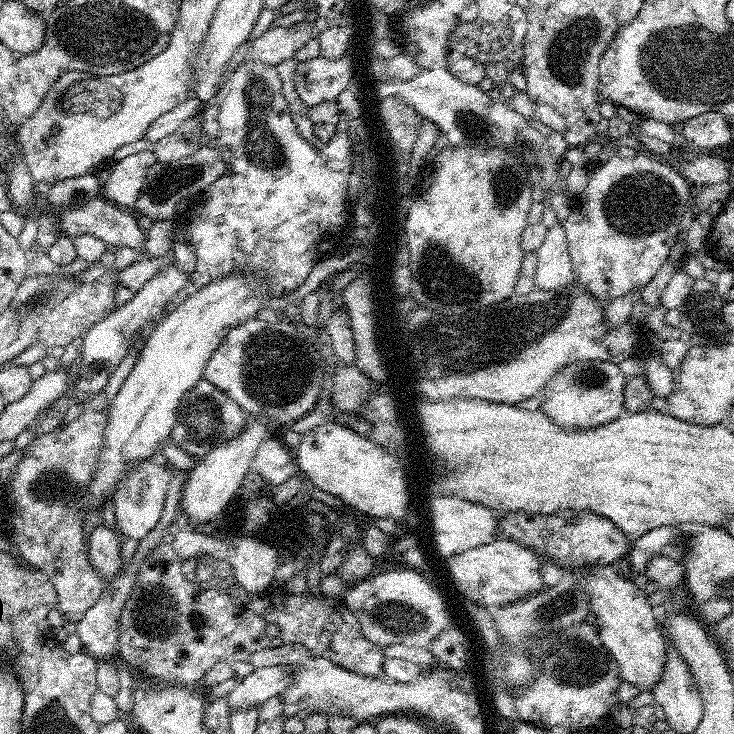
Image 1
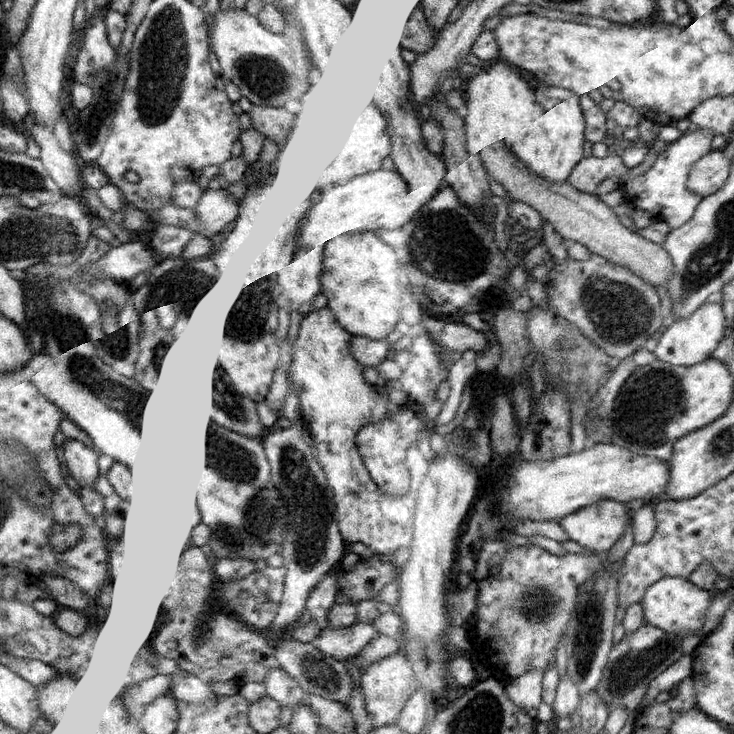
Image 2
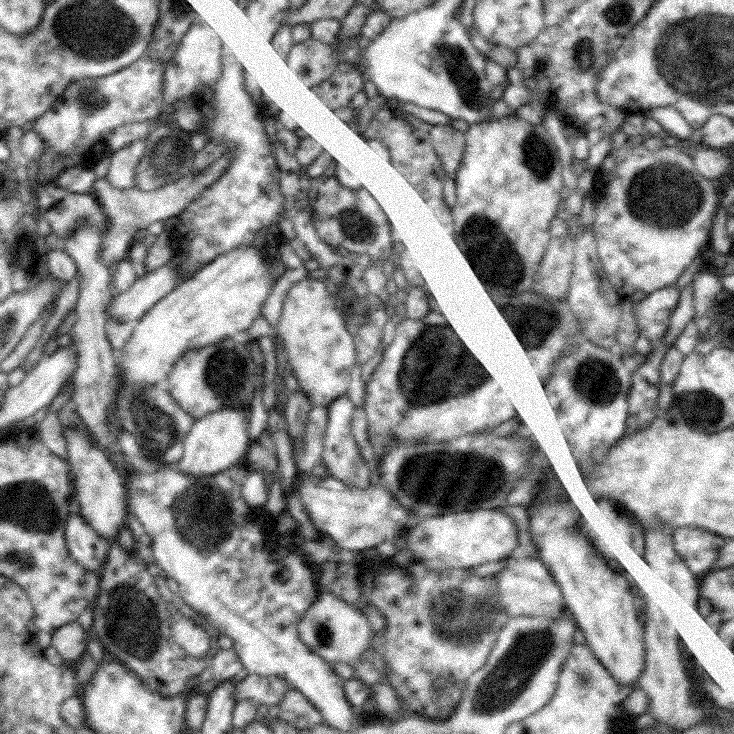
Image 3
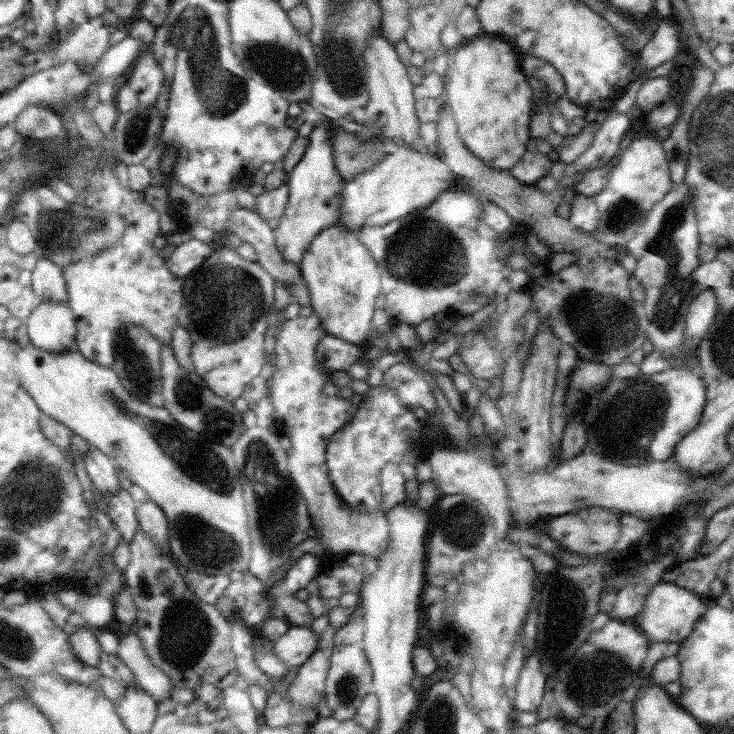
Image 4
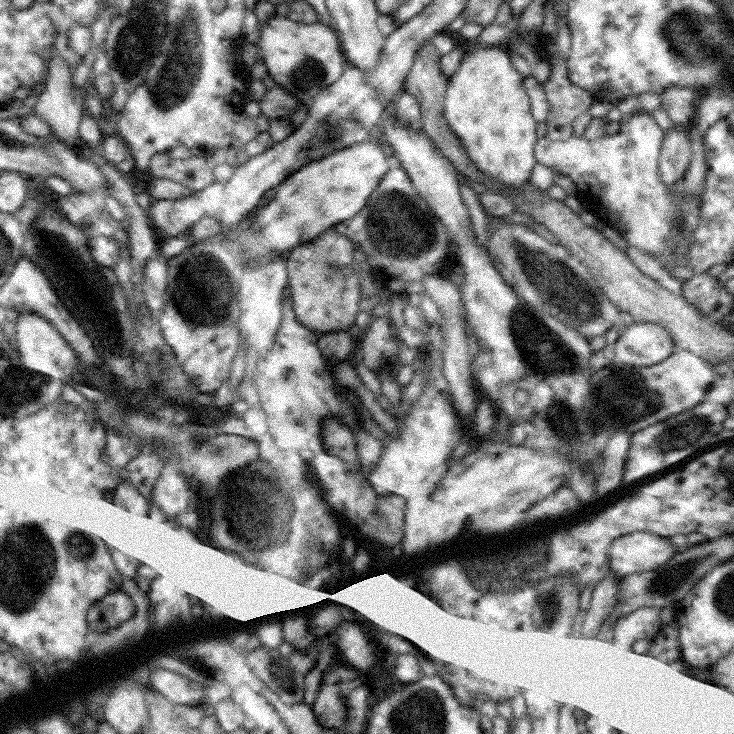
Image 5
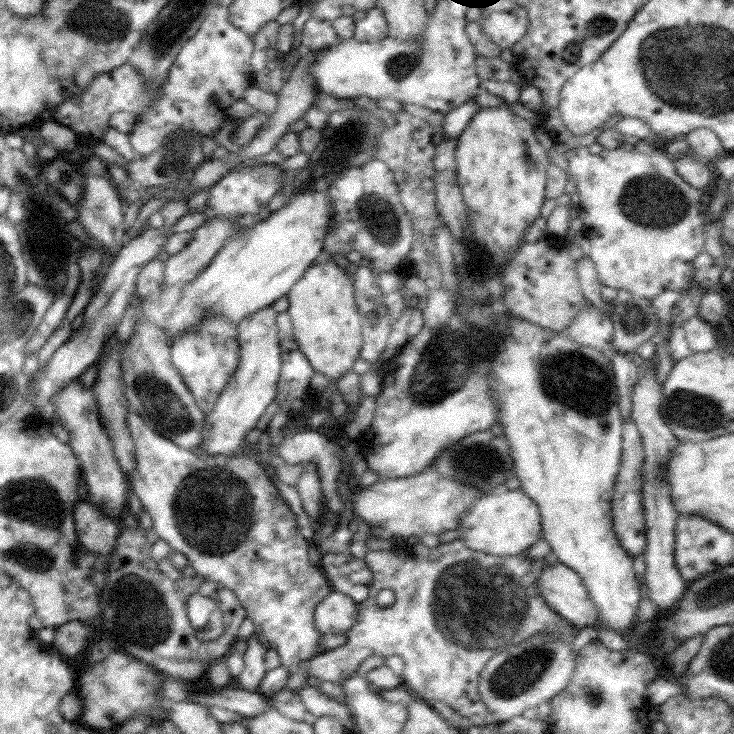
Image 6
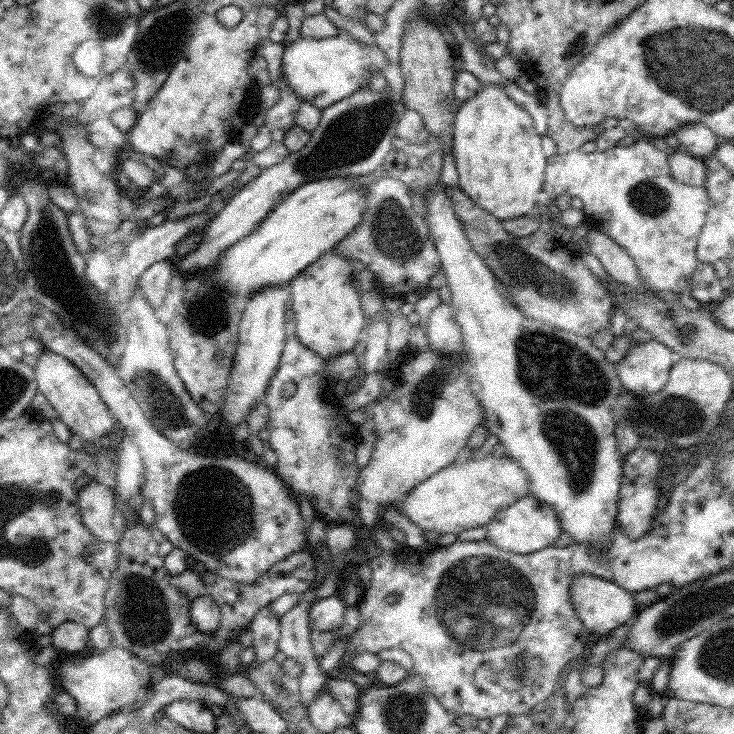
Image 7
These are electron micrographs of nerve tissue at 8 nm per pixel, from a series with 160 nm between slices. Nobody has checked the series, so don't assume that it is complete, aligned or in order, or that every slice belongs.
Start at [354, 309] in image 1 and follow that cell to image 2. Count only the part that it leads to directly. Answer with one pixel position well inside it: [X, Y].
[361, 283]

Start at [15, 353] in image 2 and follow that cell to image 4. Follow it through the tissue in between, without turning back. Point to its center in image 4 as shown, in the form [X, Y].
[51, 326]

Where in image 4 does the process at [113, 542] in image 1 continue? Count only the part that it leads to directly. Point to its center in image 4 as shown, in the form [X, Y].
[100, 469]

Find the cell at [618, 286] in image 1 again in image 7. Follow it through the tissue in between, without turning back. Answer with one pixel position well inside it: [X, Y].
[629, 192]

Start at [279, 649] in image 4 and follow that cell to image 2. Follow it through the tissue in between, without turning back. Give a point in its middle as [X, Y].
[340, 643]

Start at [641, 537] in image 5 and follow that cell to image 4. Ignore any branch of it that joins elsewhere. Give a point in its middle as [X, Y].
[671, 613]

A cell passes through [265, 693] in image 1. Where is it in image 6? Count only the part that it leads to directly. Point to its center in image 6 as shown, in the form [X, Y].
[453, 609]

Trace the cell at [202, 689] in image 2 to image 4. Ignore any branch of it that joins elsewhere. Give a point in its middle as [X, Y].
[131, 651]

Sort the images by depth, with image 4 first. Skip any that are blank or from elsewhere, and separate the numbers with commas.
4, 2, 5, 7, 6, 3, 1

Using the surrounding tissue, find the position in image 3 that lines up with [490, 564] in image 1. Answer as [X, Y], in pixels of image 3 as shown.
[489, 578]

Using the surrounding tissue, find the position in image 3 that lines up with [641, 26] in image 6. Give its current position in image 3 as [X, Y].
[657, 14]

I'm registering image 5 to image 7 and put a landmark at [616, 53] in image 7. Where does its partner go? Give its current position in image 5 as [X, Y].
[610, 28]

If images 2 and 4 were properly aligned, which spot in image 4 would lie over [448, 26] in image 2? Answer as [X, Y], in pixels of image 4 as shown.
[434, 3]

